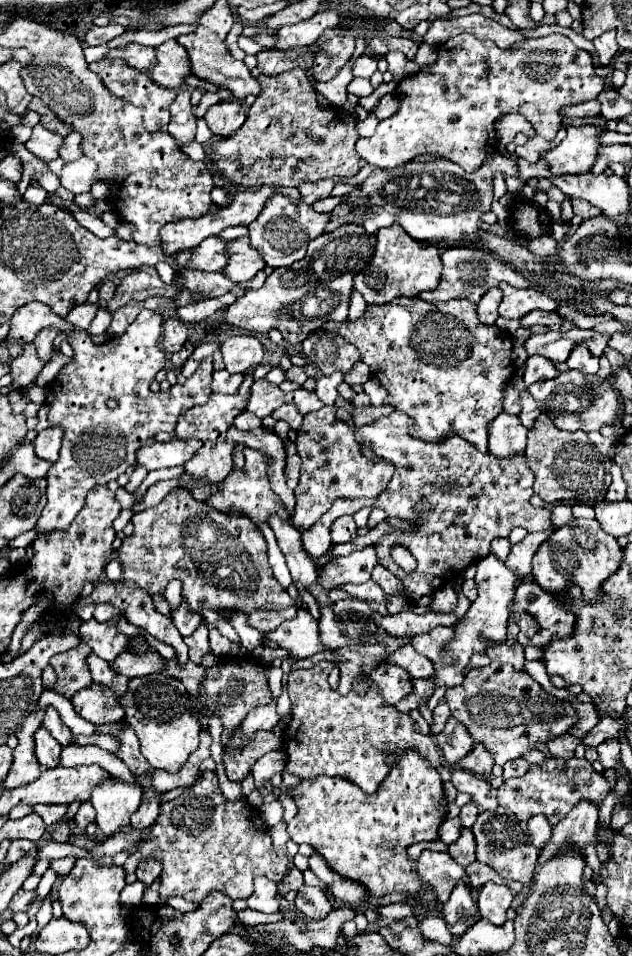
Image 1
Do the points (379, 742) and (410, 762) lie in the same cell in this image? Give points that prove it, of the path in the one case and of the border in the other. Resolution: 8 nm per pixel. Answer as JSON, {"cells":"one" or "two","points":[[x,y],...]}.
{"cells":"two","points":[[397,756],[401,752],[413,749],[421,753],[421,756],[424,756],[425,760],[428,760],[429,764],[432,764],[432,767],[437,769]]}

